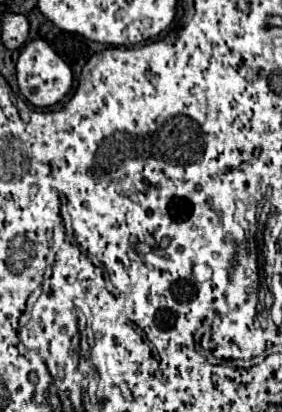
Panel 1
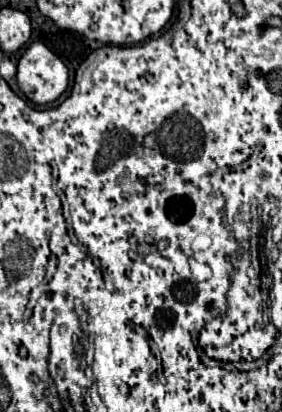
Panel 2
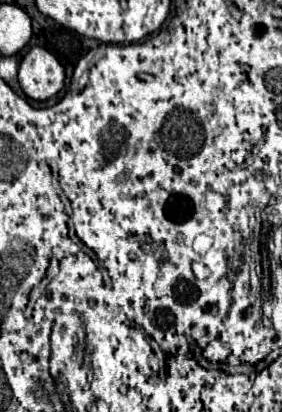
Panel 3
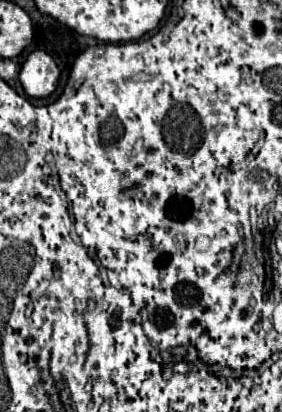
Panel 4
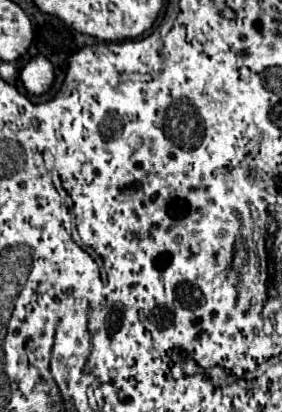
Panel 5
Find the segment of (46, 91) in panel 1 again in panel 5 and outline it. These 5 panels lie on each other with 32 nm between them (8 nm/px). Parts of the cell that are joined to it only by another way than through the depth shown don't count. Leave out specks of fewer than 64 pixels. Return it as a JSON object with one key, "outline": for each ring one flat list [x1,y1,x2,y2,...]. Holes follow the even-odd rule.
{"outline":[[34,56,22,70,22,82,30,94,42,94,54,80,54,68,44,56]]}

